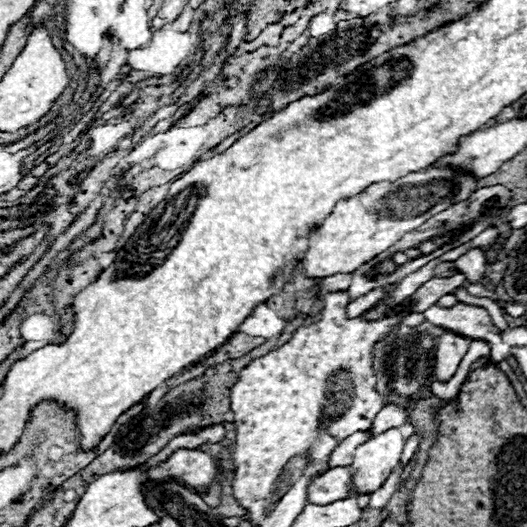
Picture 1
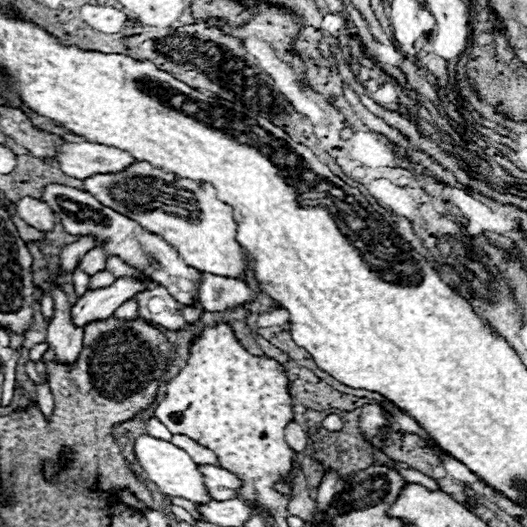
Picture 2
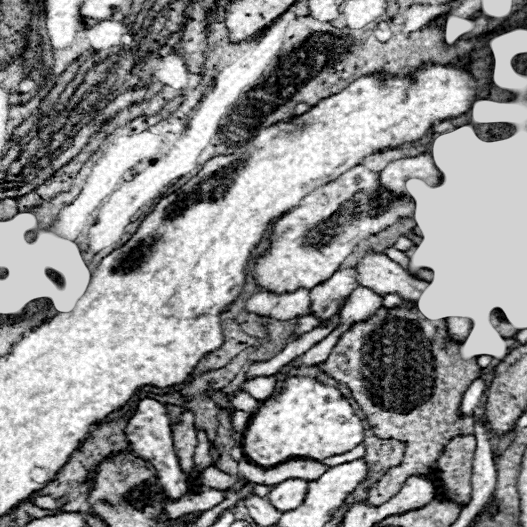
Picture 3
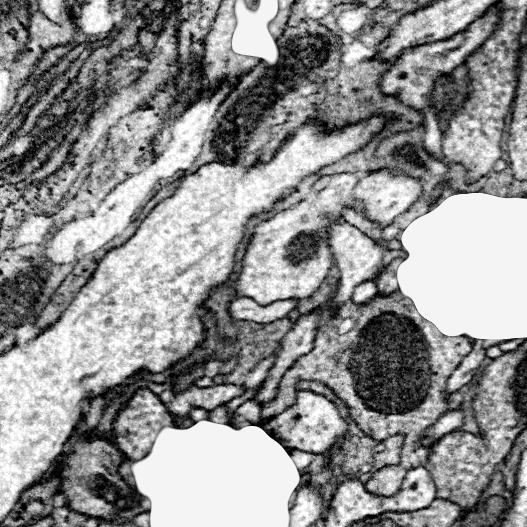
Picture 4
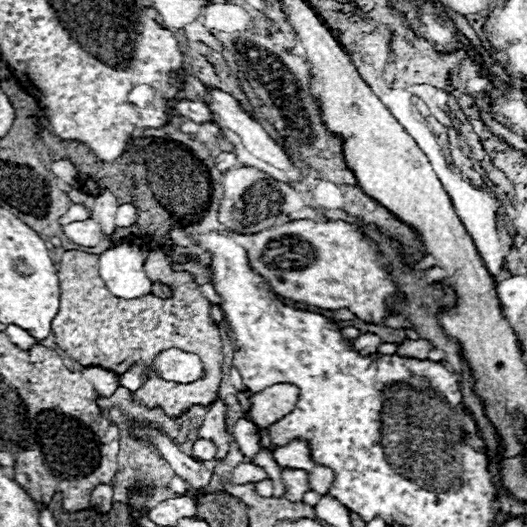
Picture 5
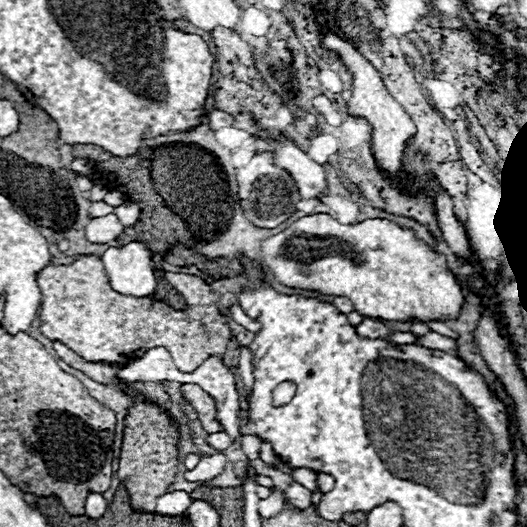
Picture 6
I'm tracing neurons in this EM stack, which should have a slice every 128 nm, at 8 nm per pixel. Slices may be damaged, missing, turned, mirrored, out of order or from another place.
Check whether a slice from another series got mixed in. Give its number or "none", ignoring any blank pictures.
none

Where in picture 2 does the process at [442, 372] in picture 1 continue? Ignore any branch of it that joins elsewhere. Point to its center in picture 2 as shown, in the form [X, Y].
[67, 341]

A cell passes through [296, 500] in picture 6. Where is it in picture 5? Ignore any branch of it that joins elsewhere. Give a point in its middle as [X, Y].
[295, 480]

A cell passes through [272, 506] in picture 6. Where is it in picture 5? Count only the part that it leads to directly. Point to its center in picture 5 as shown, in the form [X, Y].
[264, 459]

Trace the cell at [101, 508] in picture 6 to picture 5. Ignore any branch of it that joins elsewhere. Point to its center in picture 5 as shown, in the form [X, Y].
[102, 498]

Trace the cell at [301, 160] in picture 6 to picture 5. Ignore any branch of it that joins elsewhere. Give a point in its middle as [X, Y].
[254, 148]

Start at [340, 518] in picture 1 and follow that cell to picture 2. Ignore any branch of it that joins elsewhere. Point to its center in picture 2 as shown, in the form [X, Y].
[221, 514]

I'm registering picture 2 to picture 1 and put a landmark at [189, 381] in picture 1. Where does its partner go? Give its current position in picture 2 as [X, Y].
[334, 379]

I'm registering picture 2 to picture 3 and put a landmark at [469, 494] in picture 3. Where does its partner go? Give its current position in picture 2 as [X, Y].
[62, 484]

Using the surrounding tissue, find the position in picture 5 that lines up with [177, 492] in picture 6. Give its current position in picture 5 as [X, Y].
[177, 502]

